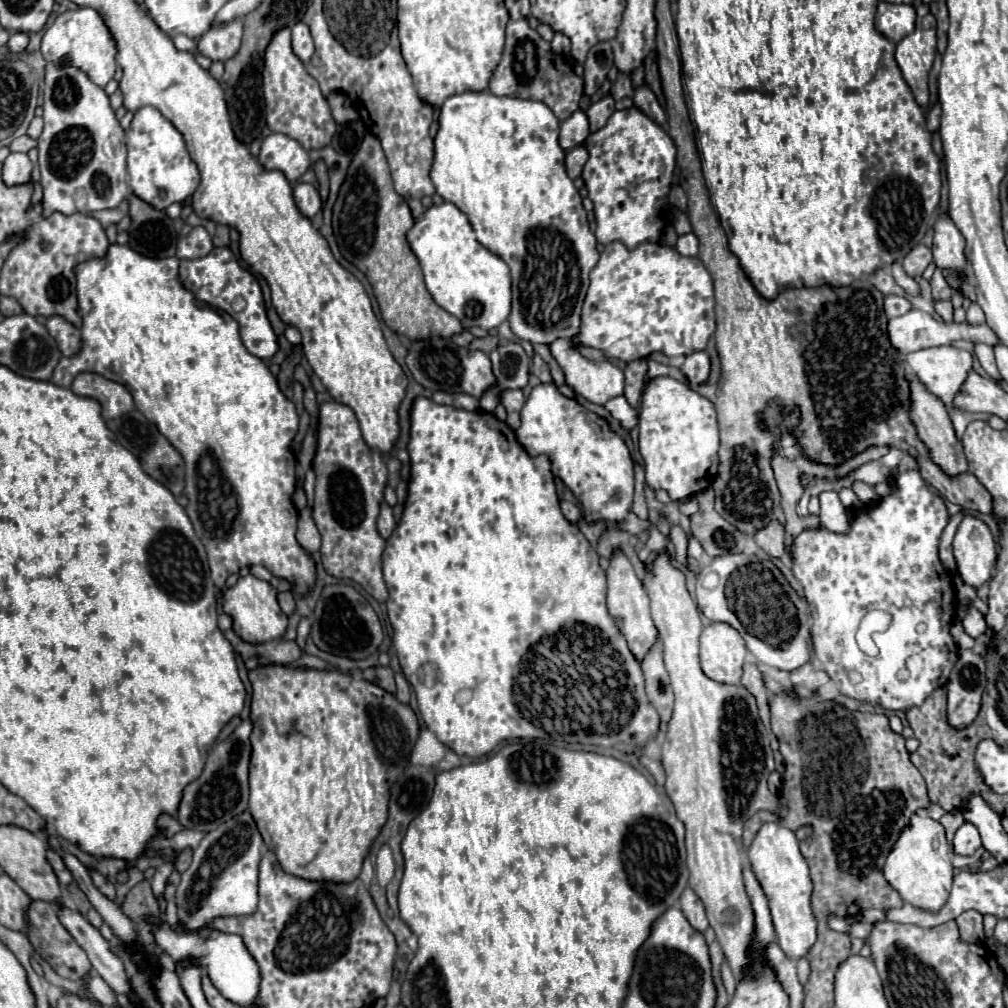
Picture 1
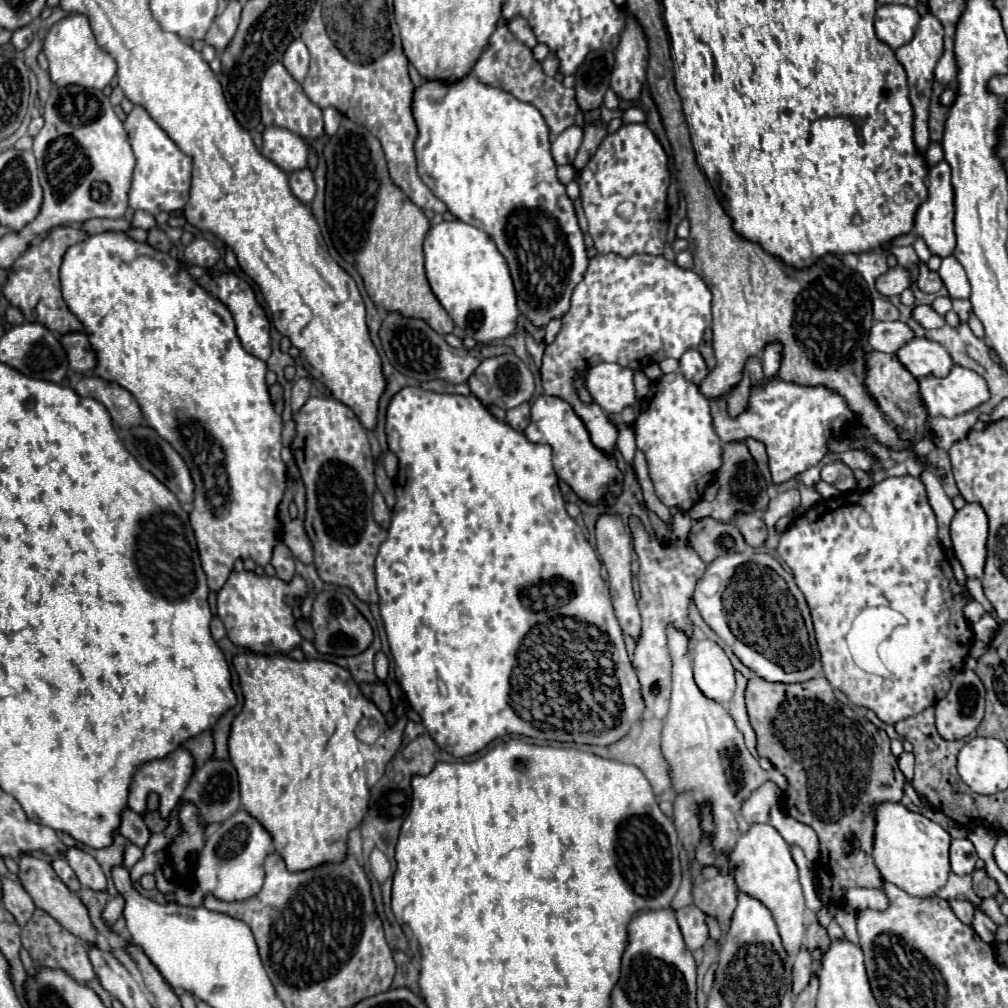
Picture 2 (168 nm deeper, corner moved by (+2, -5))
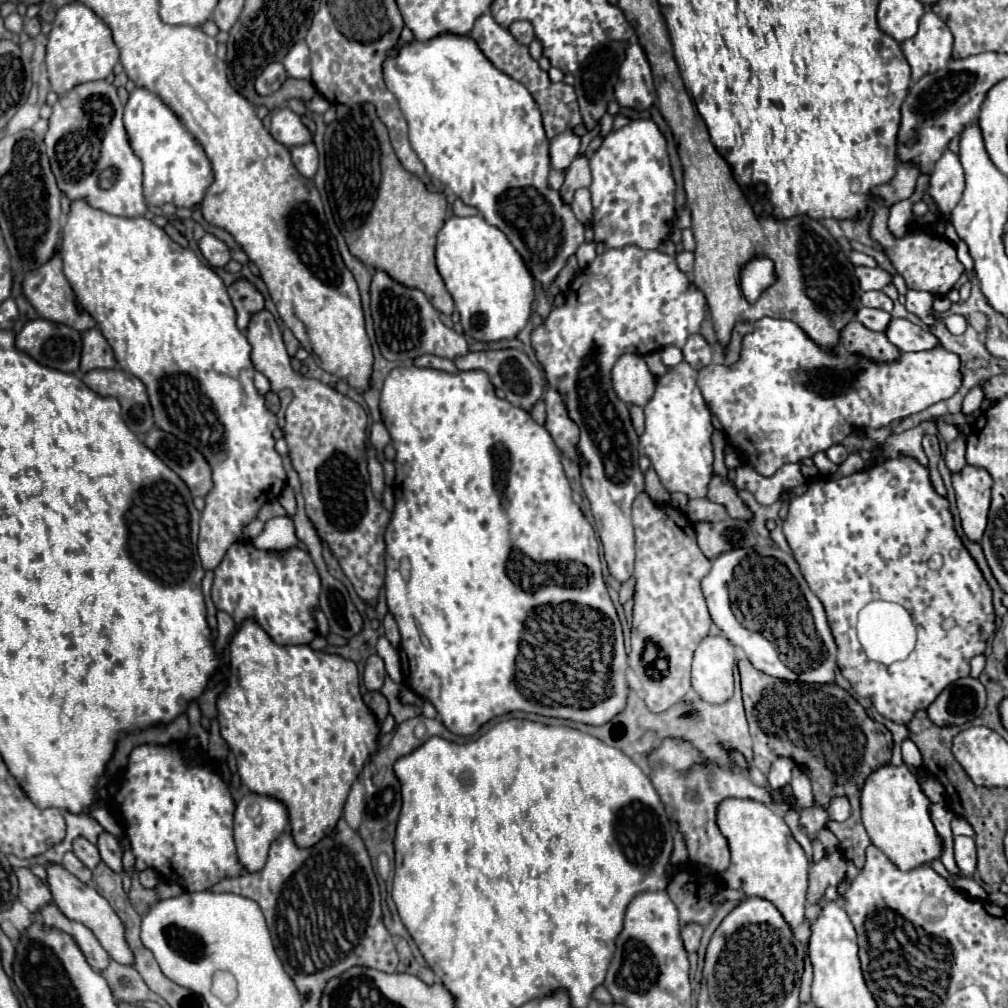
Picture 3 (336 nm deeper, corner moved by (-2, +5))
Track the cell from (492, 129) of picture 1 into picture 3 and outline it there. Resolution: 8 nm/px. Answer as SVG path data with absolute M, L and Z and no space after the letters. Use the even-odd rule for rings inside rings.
M449 33L425 43L401 43L399 53L387 57L383 77L387 89L399 101L409 123L409 143L429 177L449 187L465 205L475 207L489 225L503 231L523 257L535 283L551 285L567 265L567 259L585 241L585 235L583 223L575 217L571 205L563 205L559 191L553 191L547 183L551 171L549 139L543 129L541 111L527 87L493 67L471 37Z

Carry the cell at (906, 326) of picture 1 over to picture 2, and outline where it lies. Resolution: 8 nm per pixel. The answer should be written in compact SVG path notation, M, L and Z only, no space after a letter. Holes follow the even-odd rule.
M901 321L873 323L869 329L869 345L883 353L895 353L907 339L913 339L913 331Z

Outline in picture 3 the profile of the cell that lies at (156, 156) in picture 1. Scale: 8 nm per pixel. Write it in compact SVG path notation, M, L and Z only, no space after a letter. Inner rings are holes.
M137 87L125 105L123 115L131 147L143 161L143 195L153 207L173 203L175 207L199 205L207 187L213 183L211 163L203 147L187 133L177 115L153 93Z

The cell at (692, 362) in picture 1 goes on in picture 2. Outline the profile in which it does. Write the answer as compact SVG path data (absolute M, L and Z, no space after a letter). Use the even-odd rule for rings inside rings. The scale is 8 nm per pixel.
M689 349L683 353L683 357L679 359L679 369L685 375L685 379L689 379L695 385L699 385L709 373L707 365L705 365L705 361L697 349Z

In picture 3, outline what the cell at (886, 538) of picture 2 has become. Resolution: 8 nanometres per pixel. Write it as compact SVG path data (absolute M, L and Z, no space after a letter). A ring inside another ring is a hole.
M911 457L875 463L839 481L817 477L809 481L805 495L791 497L791 493L785 493L783 499L791 499L783 533L793 555L797 555L795 561L809 589L825 607L837 643L841 675L859 697L871 699L883 717L895 723L911 721L915 711L927 709L949 683L969 675L971 657L985 651L985 641L995 629L991 589L955 533L949 501L933 489L929 469ZM873 599L883 599L901 609L871 613L867 603L875 603Z

